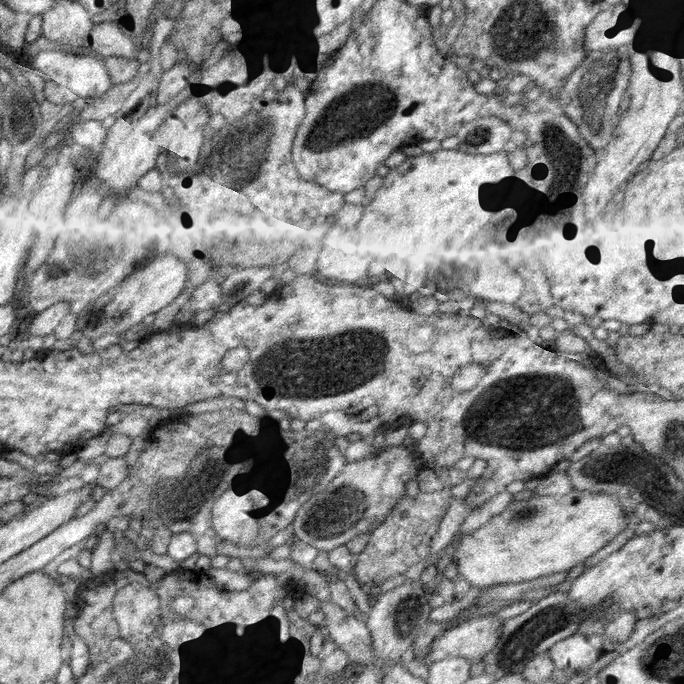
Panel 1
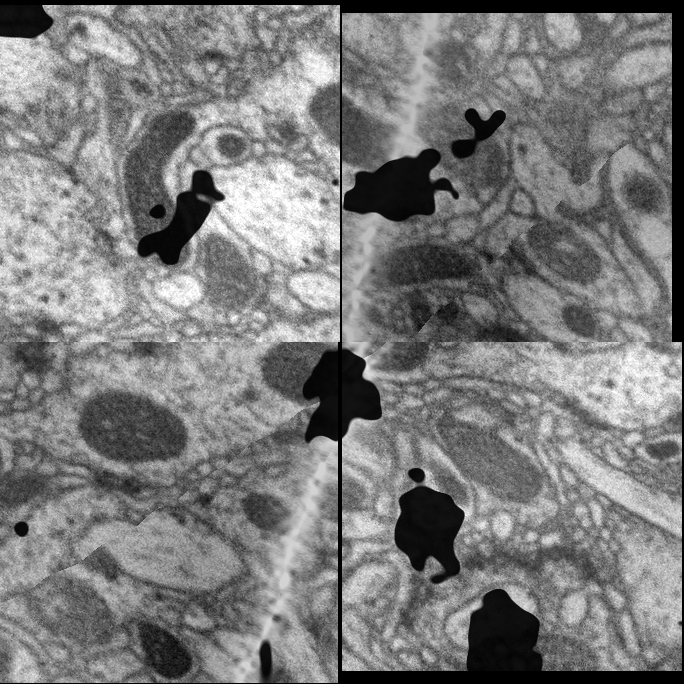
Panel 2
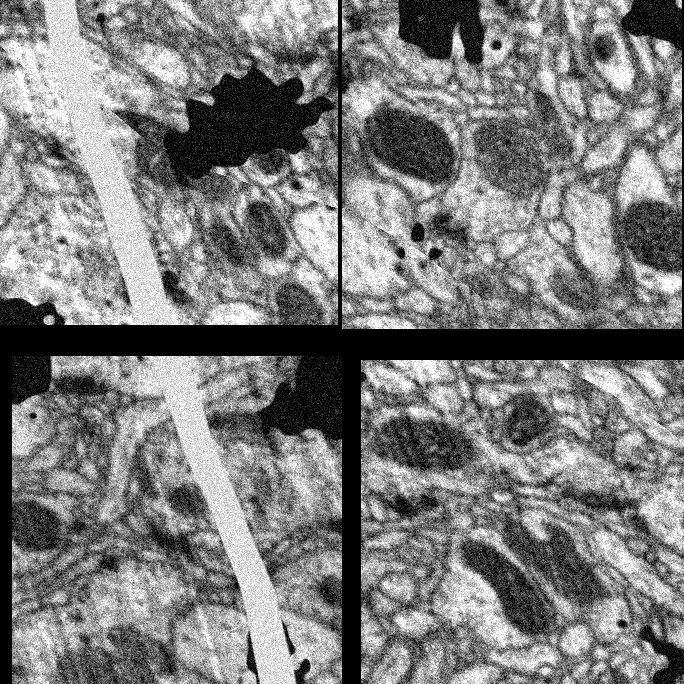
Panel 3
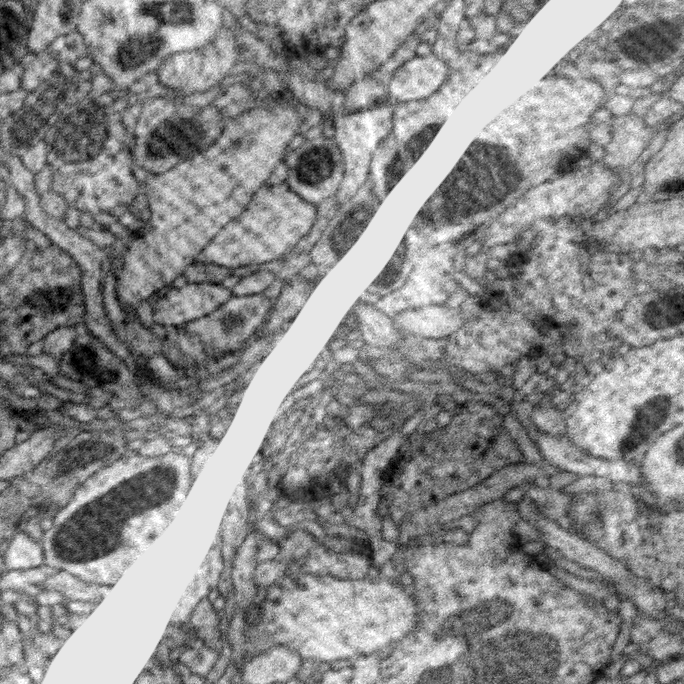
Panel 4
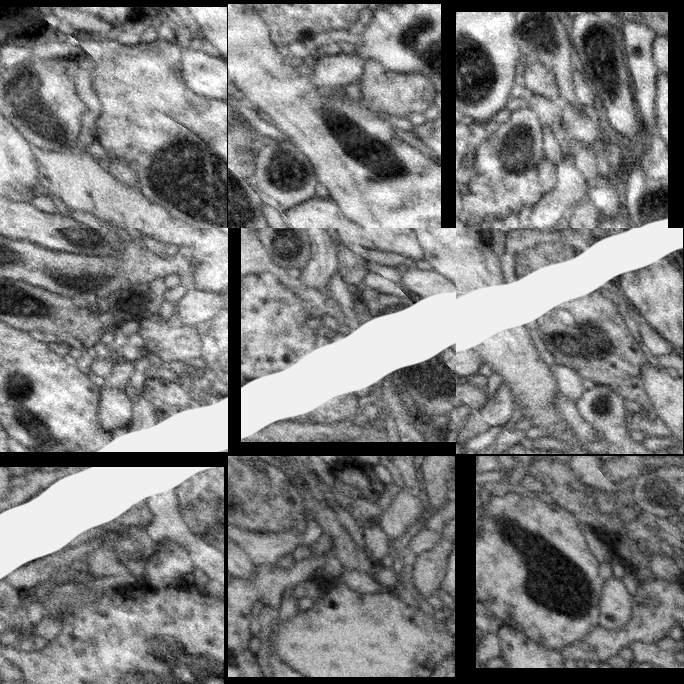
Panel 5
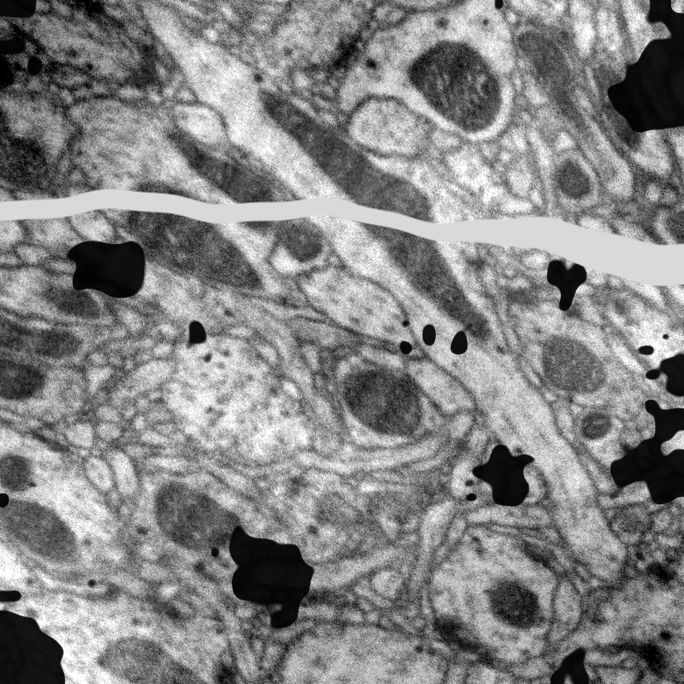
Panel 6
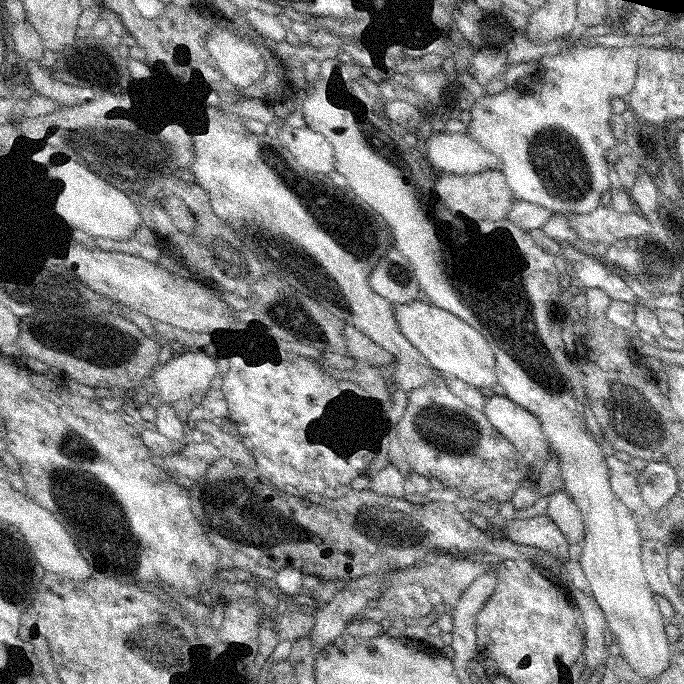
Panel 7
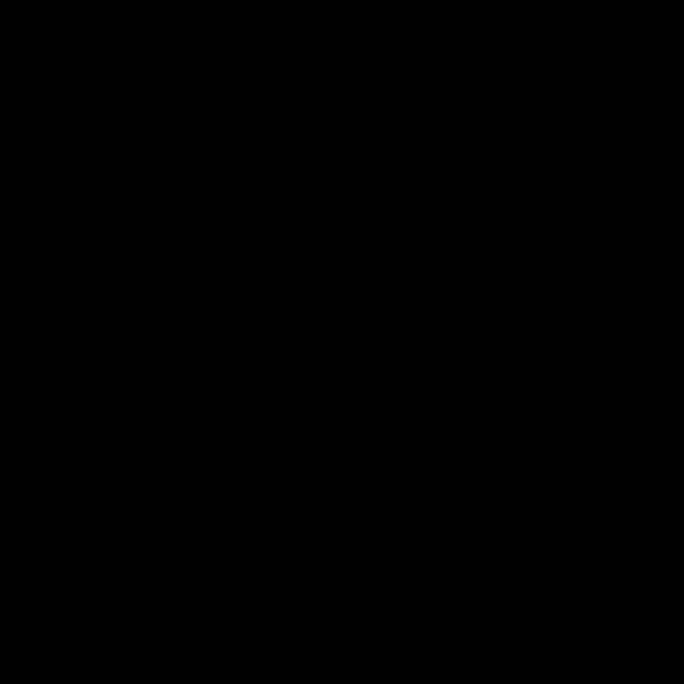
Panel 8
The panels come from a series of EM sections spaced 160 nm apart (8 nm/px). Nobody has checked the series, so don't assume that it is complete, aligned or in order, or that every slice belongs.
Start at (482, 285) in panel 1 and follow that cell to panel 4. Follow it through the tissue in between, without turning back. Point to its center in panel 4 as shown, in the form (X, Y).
(436, 322)

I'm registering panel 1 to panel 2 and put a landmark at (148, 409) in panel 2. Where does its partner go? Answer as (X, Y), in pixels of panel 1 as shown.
(501, 394)

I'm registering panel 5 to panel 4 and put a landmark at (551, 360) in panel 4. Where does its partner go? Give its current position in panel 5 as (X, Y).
(103, 343)

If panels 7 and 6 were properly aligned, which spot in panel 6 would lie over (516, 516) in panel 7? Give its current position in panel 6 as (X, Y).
(471, 485)

